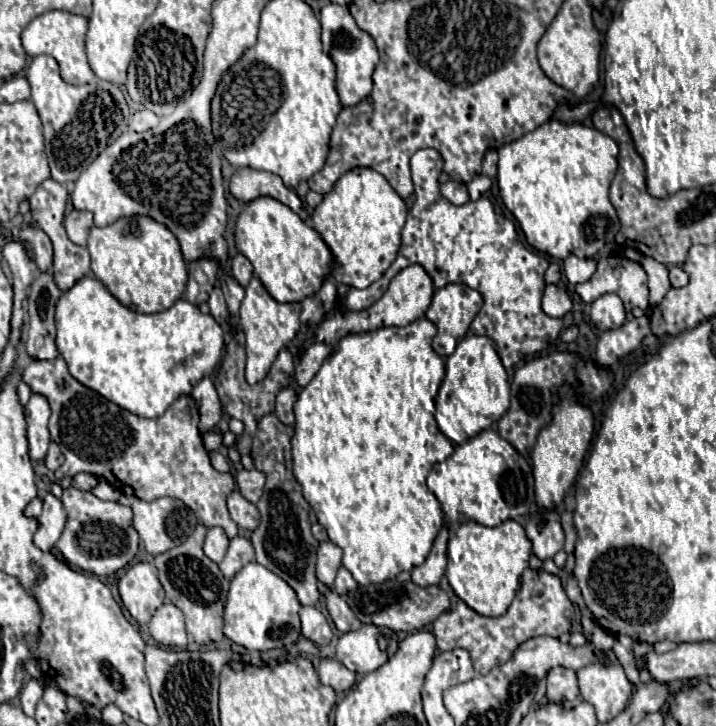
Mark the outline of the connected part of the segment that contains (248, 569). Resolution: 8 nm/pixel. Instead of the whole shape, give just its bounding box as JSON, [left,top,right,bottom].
[224,562,300,650]

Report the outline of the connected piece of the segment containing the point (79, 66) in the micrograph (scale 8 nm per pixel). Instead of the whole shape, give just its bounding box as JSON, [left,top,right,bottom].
[22,10,94,84]

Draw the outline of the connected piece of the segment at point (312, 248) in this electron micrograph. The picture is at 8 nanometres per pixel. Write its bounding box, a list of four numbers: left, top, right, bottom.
[236,198,334,302]

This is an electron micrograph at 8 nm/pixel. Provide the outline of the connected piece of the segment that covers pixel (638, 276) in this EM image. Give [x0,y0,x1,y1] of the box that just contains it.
[576,252,648,308]

